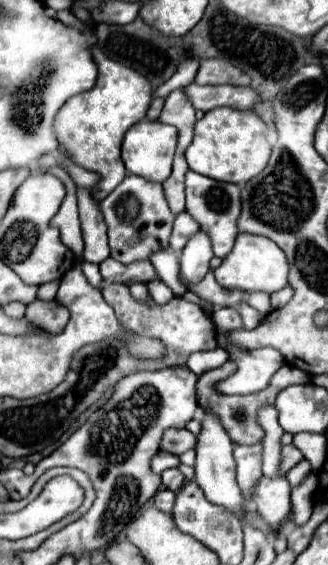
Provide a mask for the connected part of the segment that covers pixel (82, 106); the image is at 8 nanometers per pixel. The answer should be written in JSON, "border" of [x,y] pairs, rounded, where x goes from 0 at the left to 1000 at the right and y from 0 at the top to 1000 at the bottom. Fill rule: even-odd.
{"border":[[[290,85],[290,110],[302,120],[290,156],[204,177],[168,209],[168,241],[223,290],[302,308],[302,322],[277,333],[277,343],[308,358],[387,308],[369,283],[369,251],[381,234],[442,209],[466,177],[466,156],[442,135],[326,103],[302,85]]]}

